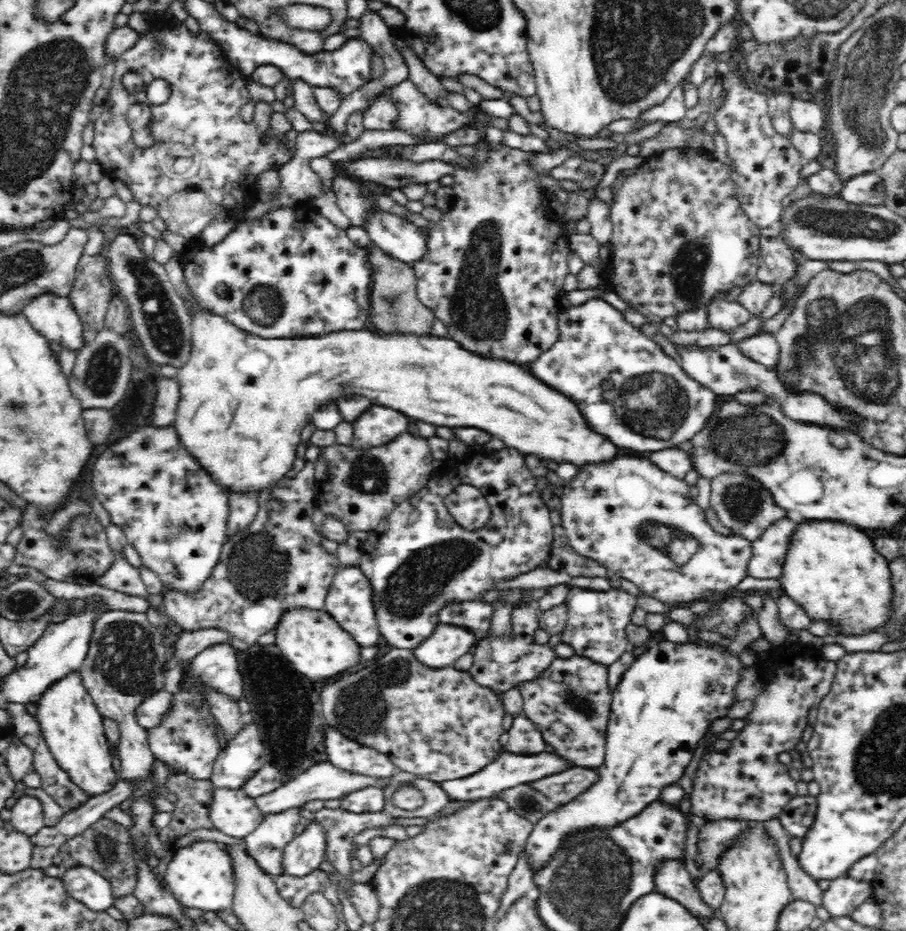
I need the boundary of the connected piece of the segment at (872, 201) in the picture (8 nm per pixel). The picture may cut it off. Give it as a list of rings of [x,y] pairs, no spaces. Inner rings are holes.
[[[866,171],[841,180],[838,197],[854,204],[882,205],[884,192],[878,194],[873,190],[874,184],[881,182],[876,171]]]

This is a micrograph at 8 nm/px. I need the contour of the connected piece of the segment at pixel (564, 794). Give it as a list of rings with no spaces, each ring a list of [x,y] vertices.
[[[571,766],[543,776],[534,785],[552,802],[569,803],[579,794],[590,790],[600,780],[600,771],[597,767]]]

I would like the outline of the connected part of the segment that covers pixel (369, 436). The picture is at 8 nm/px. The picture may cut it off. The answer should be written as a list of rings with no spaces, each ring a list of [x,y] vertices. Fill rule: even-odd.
[[[370,406],[358,420],[352,422],[354,428],[354,440],[352,445],[378,446],[384,444],[402,432],[408,430],[410,418],[402,412],[384,408],[384,406]]]

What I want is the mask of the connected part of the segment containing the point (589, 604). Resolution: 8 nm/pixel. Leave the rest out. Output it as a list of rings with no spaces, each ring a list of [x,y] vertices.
[[[570,586],[565,602],[568,610],[566,624],[562,630],[562,642],[572,646],[574,652],[609,665],[629,648],[624,625],[631,620],[631,612],[636,605],[634,596],[621,588],[596,591],[580,588],[580,586]]]

